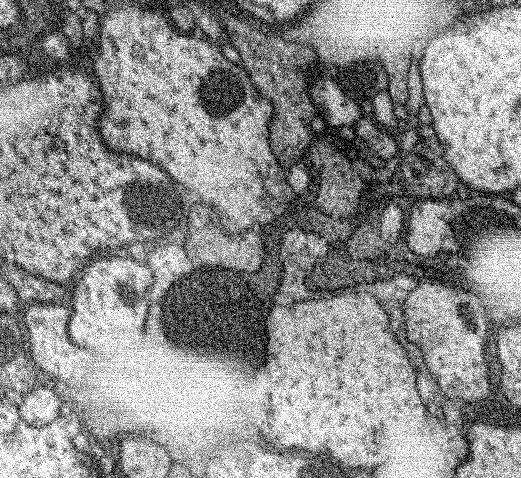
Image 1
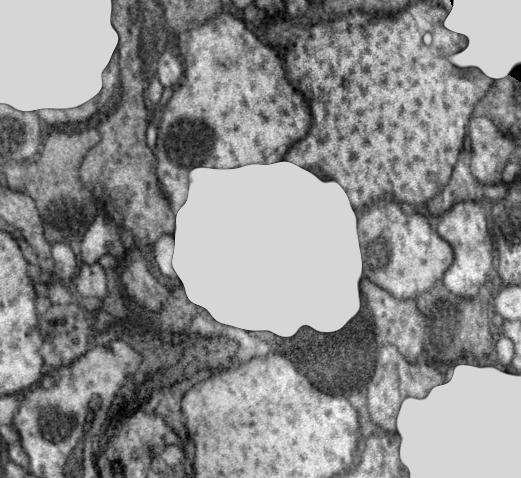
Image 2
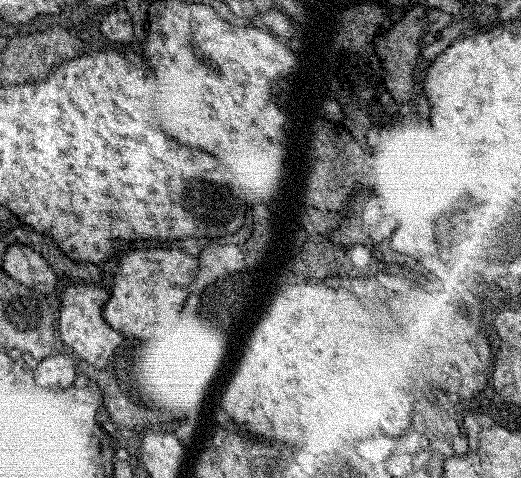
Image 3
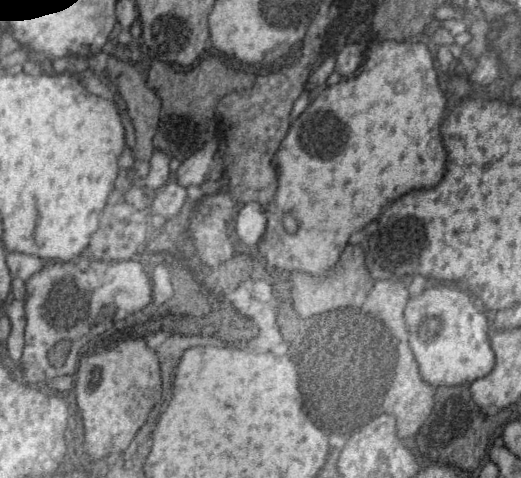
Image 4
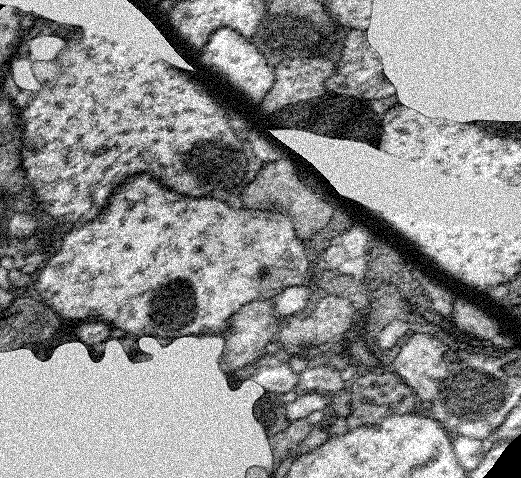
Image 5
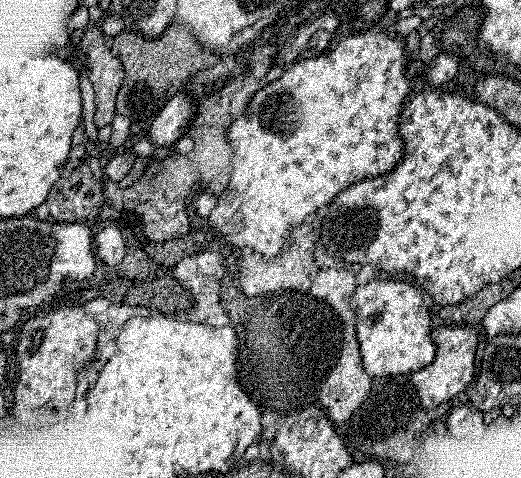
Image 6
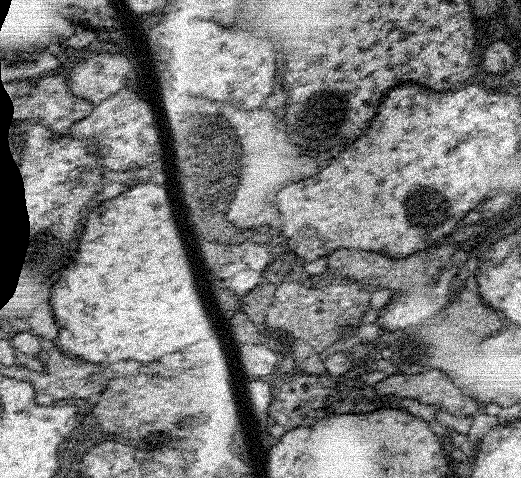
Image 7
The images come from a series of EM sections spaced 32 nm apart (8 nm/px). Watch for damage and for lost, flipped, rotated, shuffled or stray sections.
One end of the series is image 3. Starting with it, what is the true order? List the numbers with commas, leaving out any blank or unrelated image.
3, 7, 6, 1, 5, 4, 2

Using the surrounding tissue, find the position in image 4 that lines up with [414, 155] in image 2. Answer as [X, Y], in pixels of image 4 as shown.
[512, 262]

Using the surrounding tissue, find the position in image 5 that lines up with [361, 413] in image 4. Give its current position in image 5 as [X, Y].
[338, 105]

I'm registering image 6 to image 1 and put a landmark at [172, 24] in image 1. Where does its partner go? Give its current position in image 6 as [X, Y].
[331, 46]

